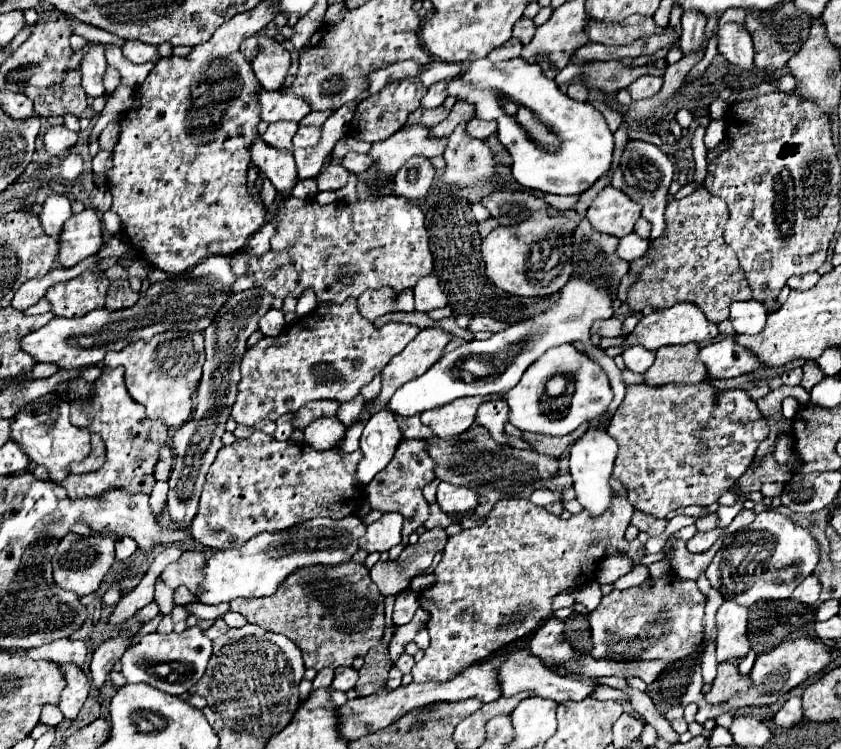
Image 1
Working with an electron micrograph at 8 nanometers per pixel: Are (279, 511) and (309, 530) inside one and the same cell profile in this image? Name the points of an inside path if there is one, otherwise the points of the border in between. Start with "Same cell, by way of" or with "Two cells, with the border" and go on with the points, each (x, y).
Two cells, with the border (251, 539), (258, 535), (258, 533), (283, 531), (298, 523), (303, 523), (316, 517), (331, 517), (332, 519), (344, 519), (344, 517), (347, 517)

